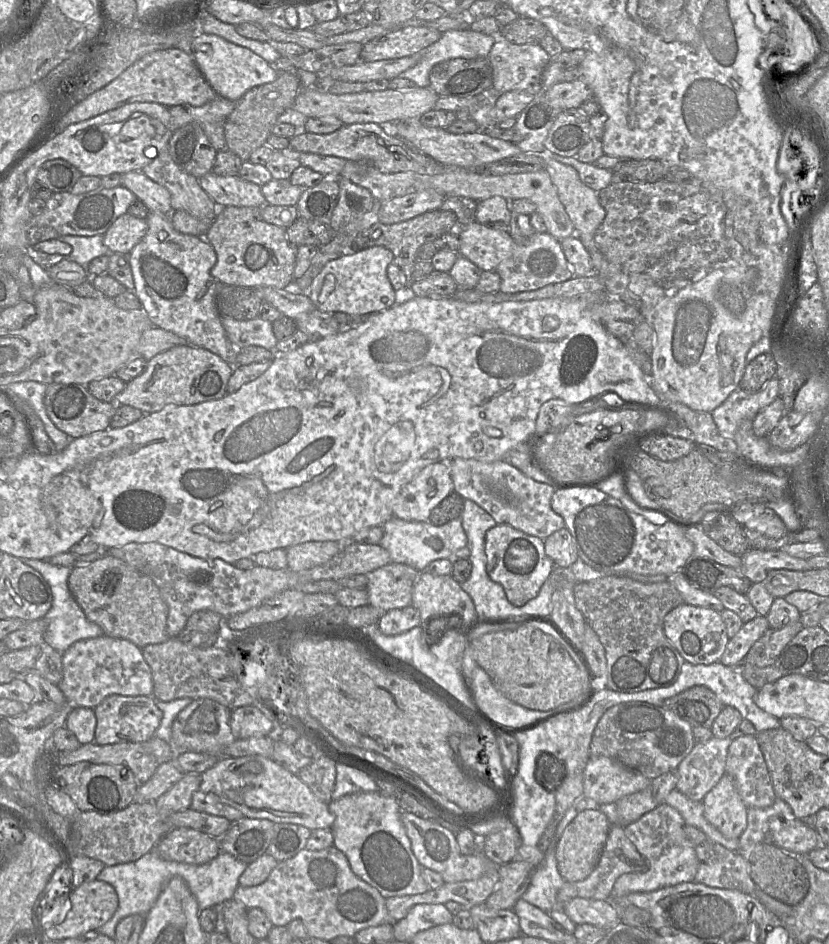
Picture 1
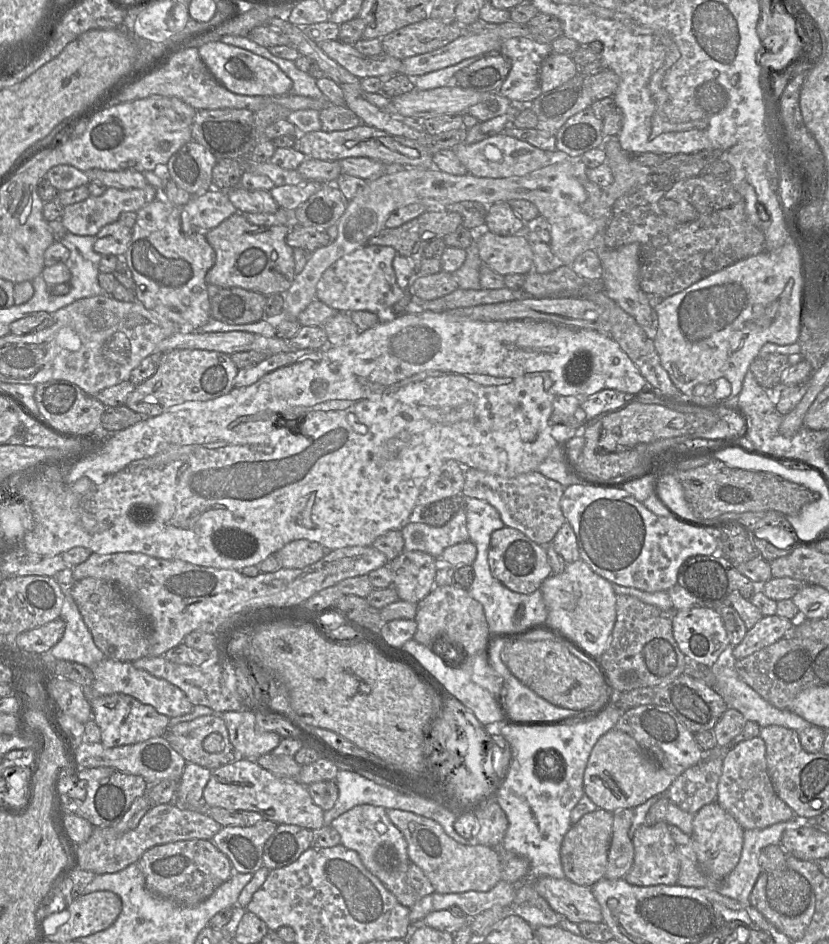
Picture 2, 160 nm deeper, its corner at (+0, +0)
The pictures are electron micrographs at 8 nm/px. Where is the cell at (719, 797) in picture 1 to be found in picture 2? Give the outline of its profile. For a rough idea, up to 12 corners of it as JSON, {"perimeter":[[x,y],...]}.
{"perimeter":[[716,801],[693,819],[701,871],[722,882],[739,862],[744,829]]}

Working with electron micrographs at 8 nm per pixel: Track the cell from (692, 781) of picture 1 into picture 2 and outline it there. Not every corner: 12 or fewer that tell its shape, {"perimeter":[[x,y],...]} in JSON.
{"perimeter":[[723,758],[675,777],[666,796],[695,815],[716,801]]}

